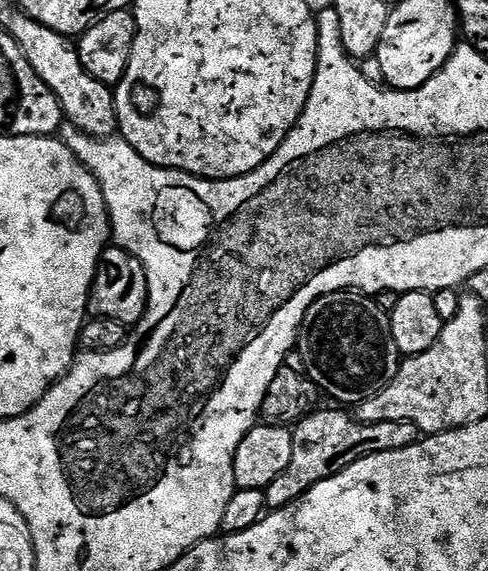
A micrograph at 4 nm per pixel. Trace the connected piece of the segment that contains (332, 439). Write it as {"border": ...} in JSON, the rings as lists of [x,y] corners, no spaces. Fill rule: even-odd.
{"border":[[[317,408],[295,423],[292,430],[294,452],[290,452],[290,464],[286,464],[286,472],[282,472],[282,476],[278,476],[278,480],[274,480],[263,491],[264,505],[269,511],[280,510],[291,502],[297,502],[310,488],[314,488],[314,484],[342,472],[366,456],[410,448],[422,437],[422,431],[409,422],[362,422],[349,411],[348,415],[344,411],[347,409],[332,409],[336,410]]]}

